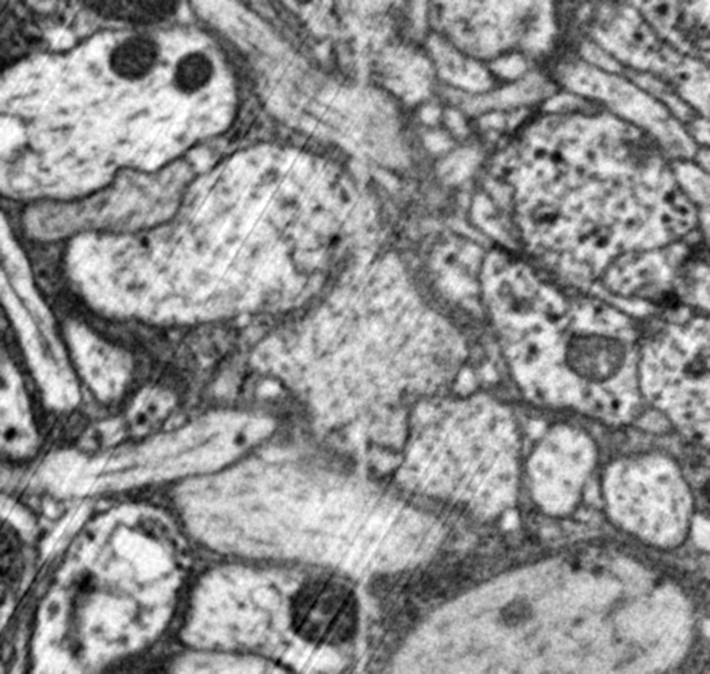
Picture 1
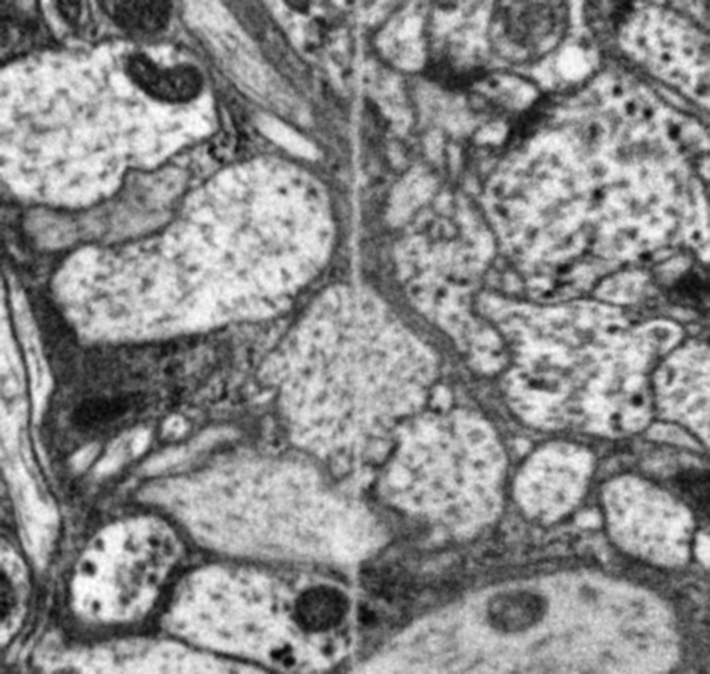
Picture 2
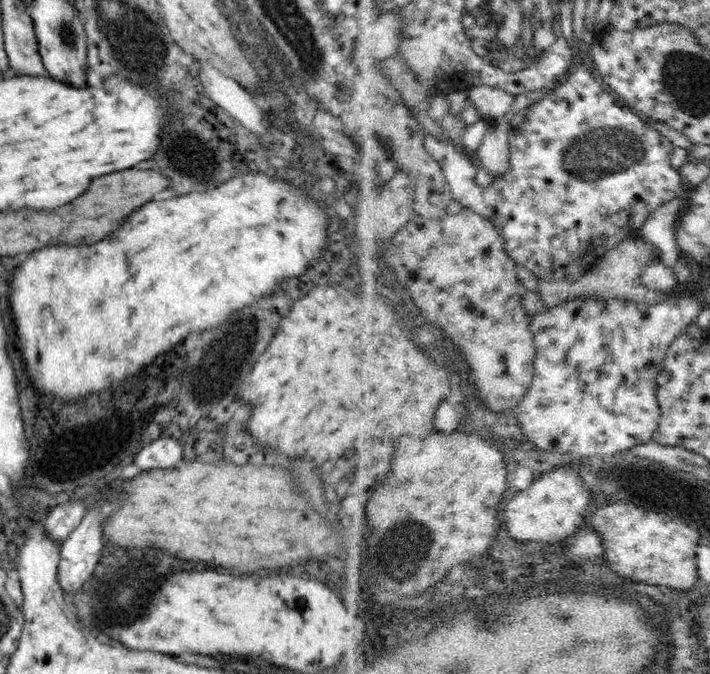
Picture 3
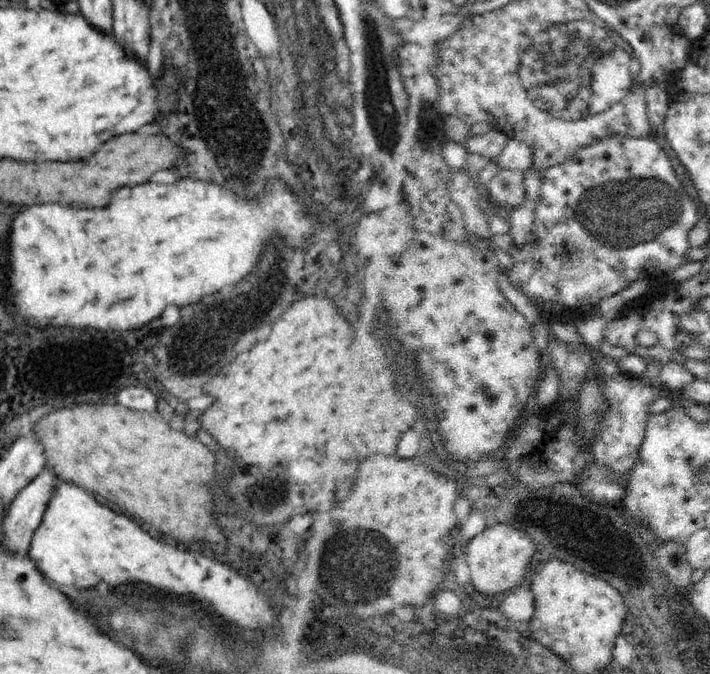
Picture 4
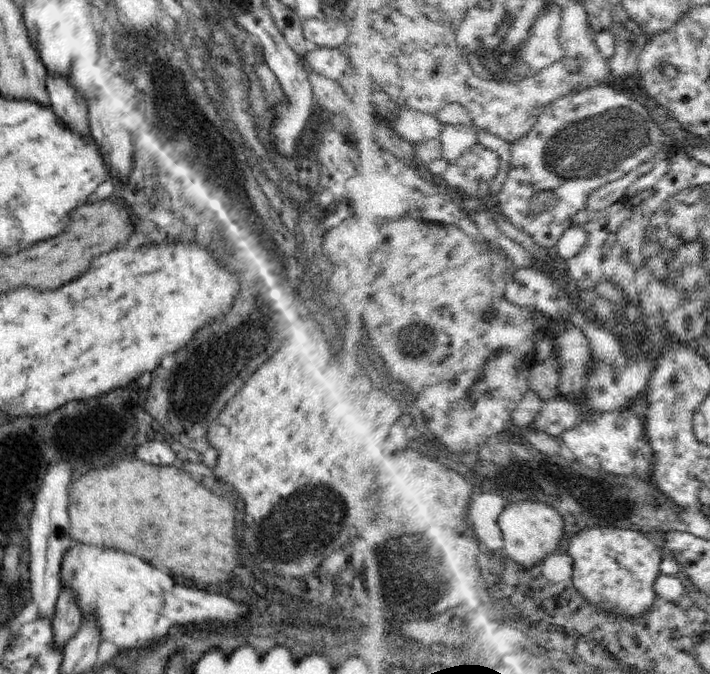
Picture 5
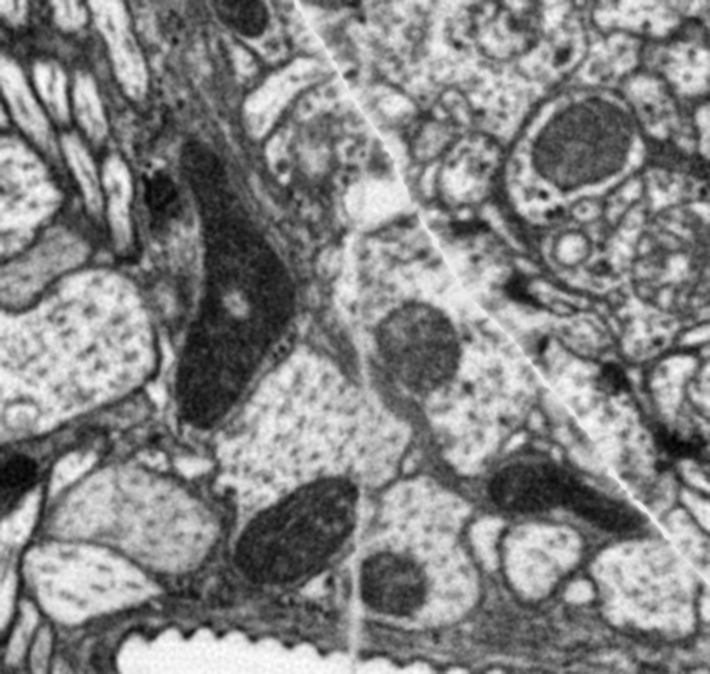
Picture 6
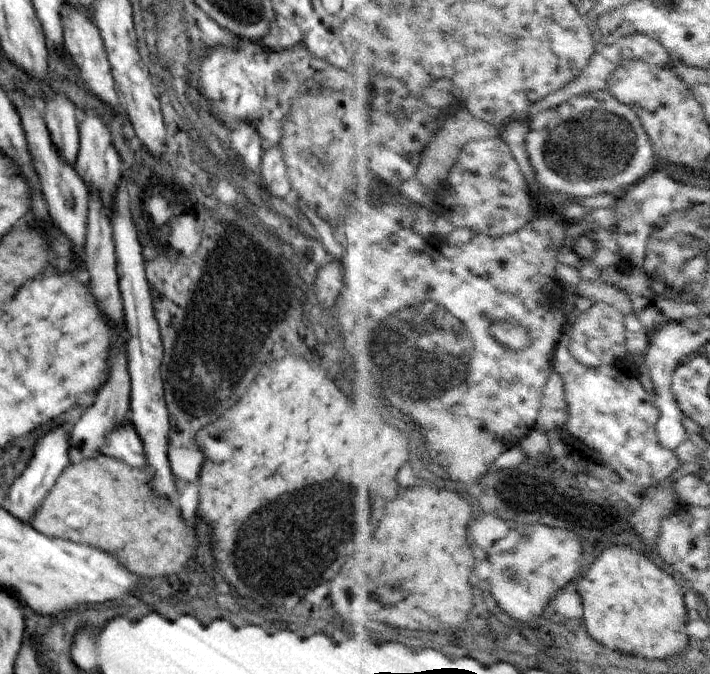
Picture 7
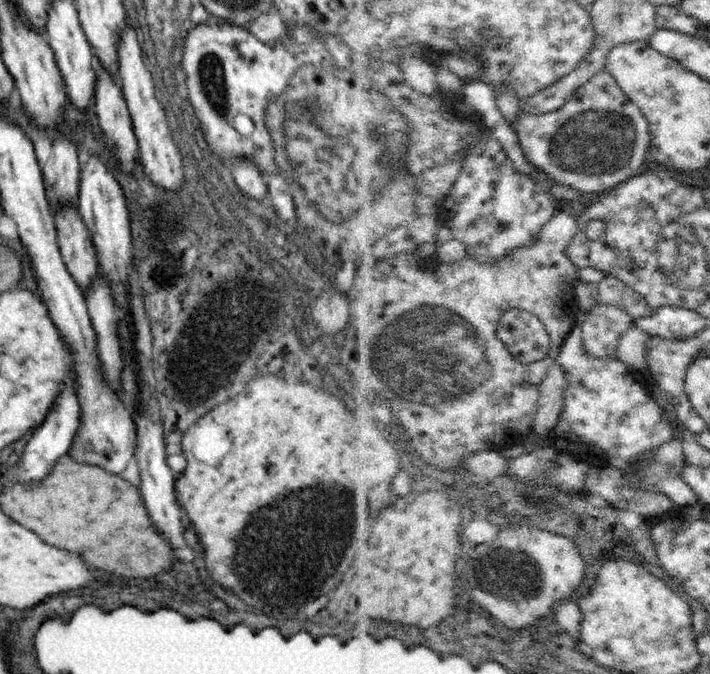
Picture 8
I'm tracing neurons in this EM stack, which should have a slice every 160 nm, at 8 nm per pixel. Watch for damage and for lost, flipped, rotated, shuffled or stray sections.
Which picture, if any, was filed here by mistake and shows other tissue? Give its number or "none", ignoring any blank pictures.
none

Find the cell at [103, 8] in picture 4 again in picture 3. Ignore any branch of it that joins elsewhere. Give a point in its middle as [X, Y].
[22, 46]

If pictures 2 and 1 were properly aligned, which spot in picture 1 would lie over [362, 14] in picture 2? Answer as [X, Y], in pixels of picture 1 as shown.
[364, 11]

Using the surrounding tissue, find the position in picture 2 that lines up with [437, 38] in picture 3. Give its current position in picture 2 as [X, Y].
[442, 50]

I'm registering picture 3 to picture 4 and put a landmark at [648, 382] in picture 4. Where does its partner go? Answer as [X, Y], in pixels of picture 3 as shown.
[653, 315]

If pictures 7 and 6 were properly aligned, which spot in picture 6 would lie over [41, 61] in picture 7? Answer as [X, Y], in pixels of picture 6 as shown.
[44, 69]

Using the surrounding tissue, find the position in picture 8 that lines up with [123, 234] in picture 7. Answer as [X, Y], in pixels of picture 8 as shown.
[119, 238]

